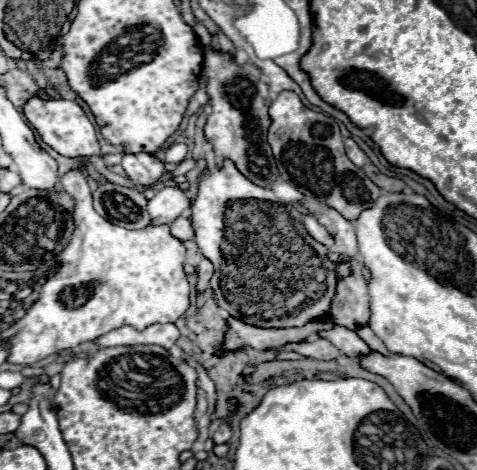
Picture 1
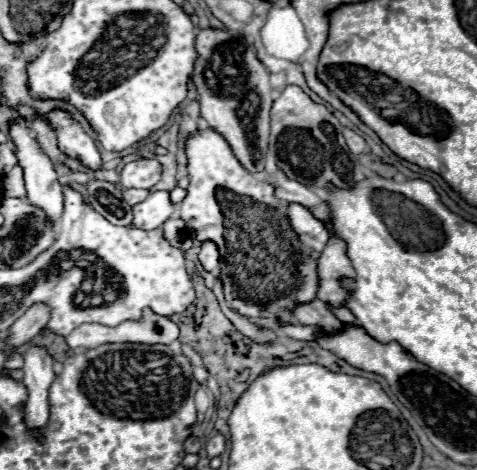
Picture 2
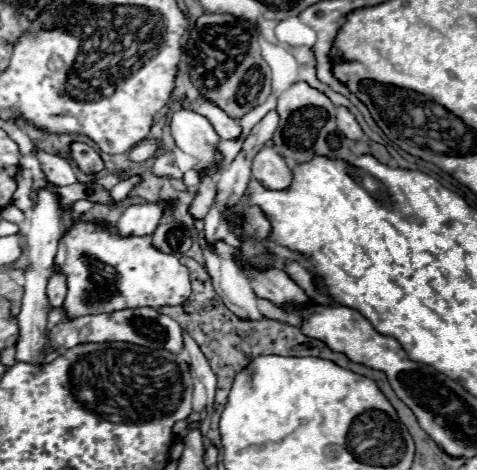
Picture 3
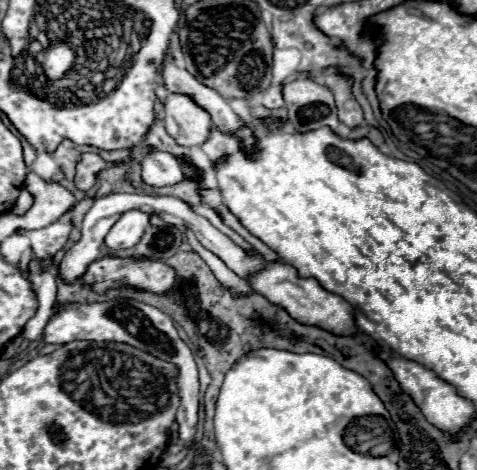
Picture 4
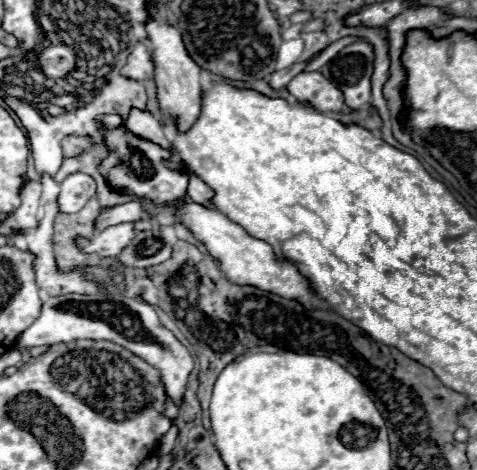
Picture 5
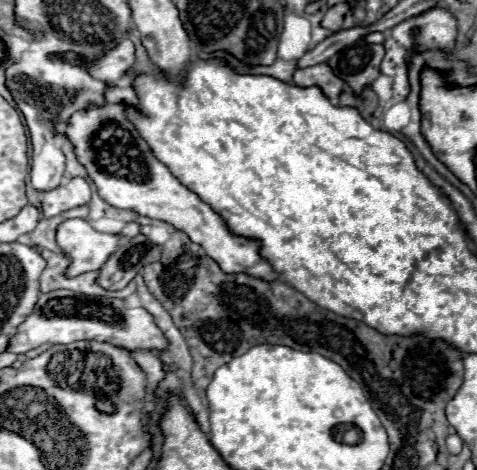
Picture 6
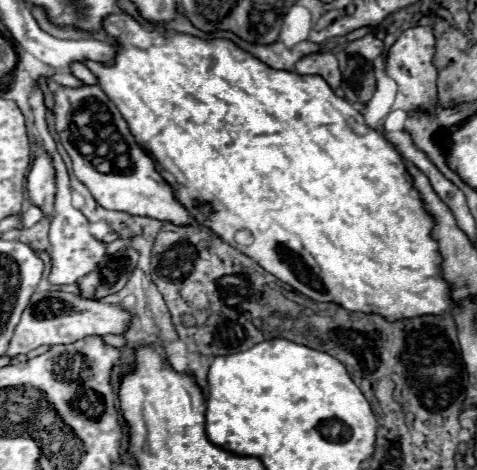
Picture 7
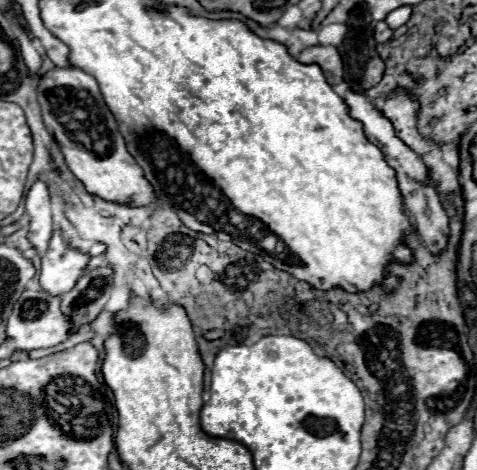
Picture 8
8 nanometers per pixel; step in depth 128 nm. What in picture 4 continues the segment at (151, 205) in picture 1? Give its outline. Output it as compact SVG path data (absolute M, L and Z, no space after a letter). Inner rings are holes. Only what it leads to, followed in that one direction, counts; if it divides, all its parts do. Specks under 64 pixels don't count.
M136 210L124 212L124 216L106 234L106 246L110 248L110 252L112 254L130 252L138 244L144 230L148 228L148 220L150 216L144 216L144 212Z

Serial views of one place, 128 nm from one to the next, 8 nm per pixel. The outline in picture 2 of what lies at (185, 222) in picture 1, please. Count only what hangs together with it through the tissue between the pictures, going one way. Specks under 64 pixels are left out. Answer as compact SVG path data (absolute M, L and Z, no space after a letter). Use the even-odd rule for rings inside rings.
M170 218L170 220L164 222L162 230L164 230L164 238L166 238L174 248L180 248L180 250L192 248L192 236L190 236L190 230L186 228L184 220L180 220L180 218Z

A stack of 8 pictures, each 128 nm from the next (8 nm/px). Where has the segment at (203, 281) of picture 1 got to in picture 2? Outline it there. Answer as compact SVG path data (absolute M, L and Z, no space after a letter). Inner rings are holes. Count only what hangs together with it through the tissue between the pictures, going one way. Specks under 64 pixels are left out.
M206 240L200 248L200 262L202 266L212 272L218 268L218 262L220 262L220 252L218 252L218 246L212 242L212 240Z

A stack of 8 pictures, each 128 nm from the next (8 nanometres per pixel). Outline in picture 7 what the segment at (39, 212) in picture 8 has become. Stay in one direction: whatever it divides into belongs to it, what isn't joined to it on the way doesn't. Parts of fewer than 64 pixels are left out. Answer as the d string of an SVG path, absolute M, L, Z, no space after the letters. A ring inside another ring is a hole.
M42 152L36 156L32 170L28 174L28 200L38 206L44 216L50 216L54 210L54 194L56 194L56 180L52 160L48 154Z

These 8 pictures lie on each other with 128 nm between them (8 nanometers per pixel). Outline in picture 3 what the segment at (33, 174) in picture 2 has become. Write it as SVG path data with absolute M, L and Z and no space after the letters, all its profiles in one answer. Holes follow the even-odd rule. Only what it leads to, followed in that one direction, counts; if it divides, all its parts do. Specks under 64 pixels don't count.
M44 188L38 192L34 208L26 212L24 224L20 224L20 232L28 240L28 250L26 250L26 284L24 284L24 296L22 296L22 308L18 314L18 324L20 324L20 340L16 344L16 360L20 362L40 362L36 358L42 358L44 344L46 344L46 316L48 316L48 296L46 296L46 284L54 272L54 256L58 250L58 242L64 236L66 230L66 218L60 212L60 204L56 200L56 194L52 188Z

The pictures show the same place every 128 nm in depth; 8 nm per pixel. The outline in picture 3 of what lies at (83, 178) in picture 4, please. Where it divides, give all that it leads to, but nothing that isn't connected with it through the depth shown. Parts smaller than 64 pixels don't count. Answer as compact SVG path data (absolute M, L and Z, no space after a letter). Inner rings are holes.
M145 140L130 150L129 160L132 162L142 162L147 159L154 158L157 149L158 144L156 140ZM74 142L72 144L72 158L84 174L98 174L104 170L104 162L102 162L100 154L94 148L90 148L88 144Z

